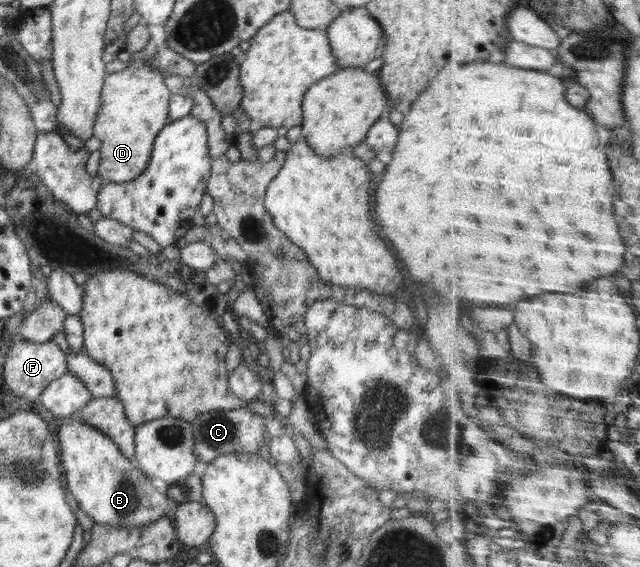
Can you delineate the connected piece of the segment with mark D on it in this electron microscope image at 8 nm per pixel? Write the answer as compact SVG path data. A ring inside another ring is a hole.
M147 63L105 76L102 106L93 126L93 136L100 140L98 176L106 182L125 183L144 172L155 138L162 127L171 122L168 116L171 96L162 72Z

